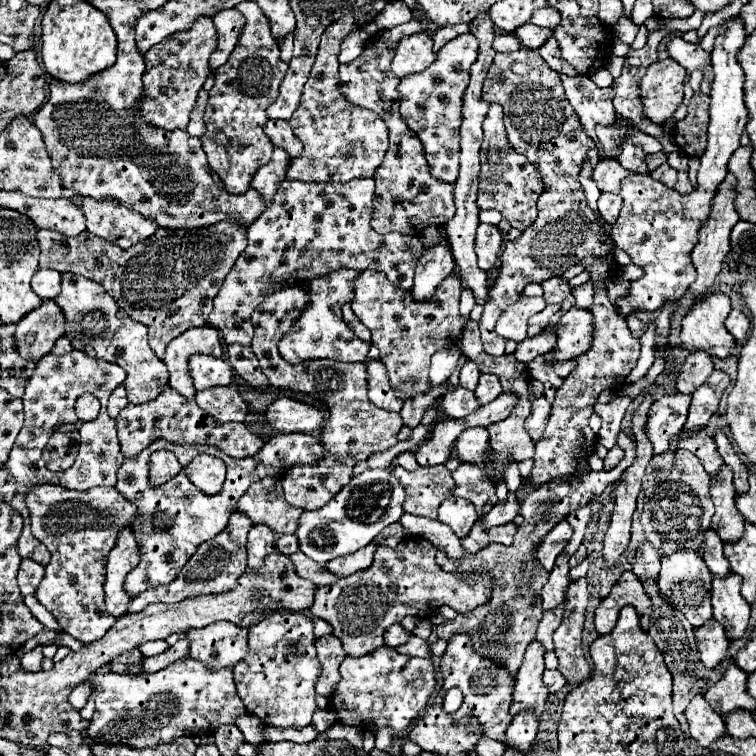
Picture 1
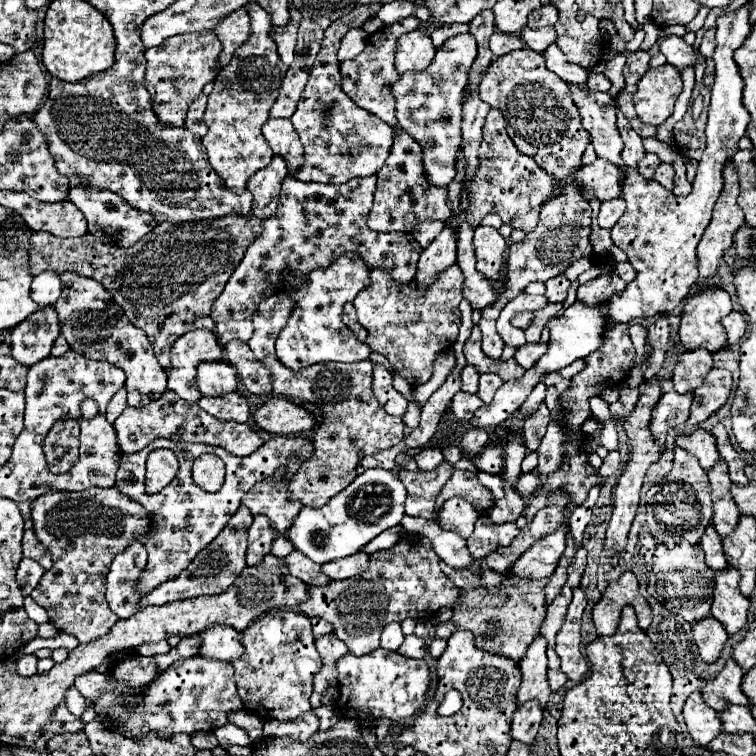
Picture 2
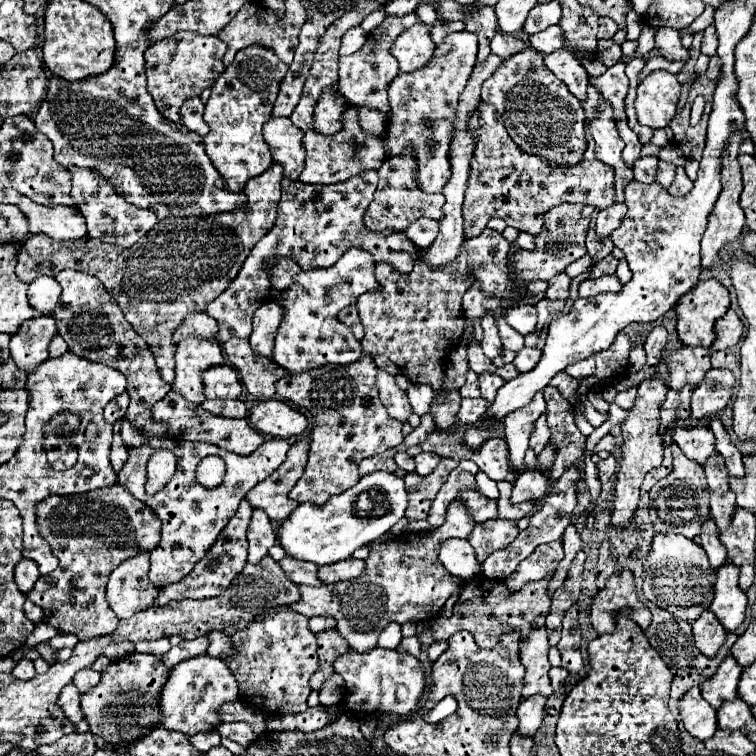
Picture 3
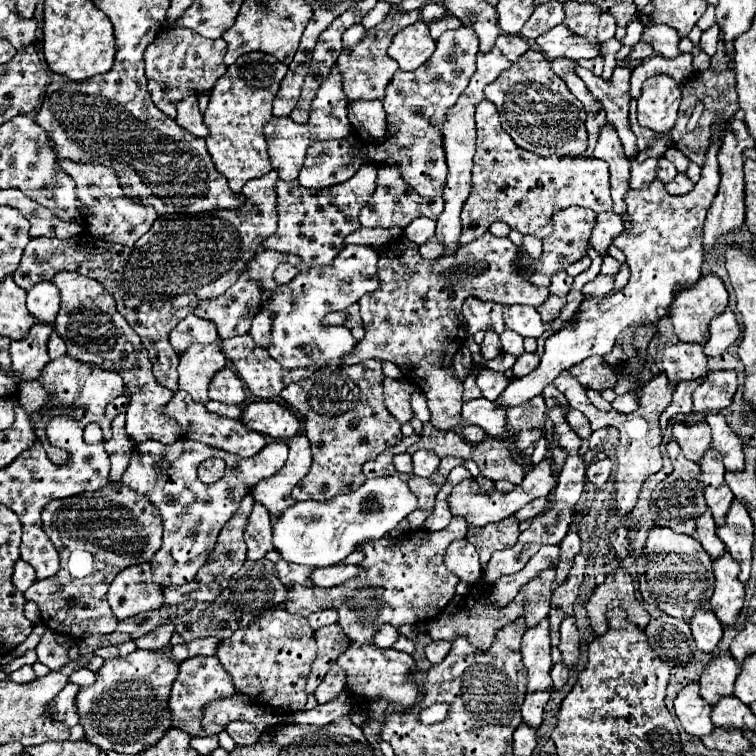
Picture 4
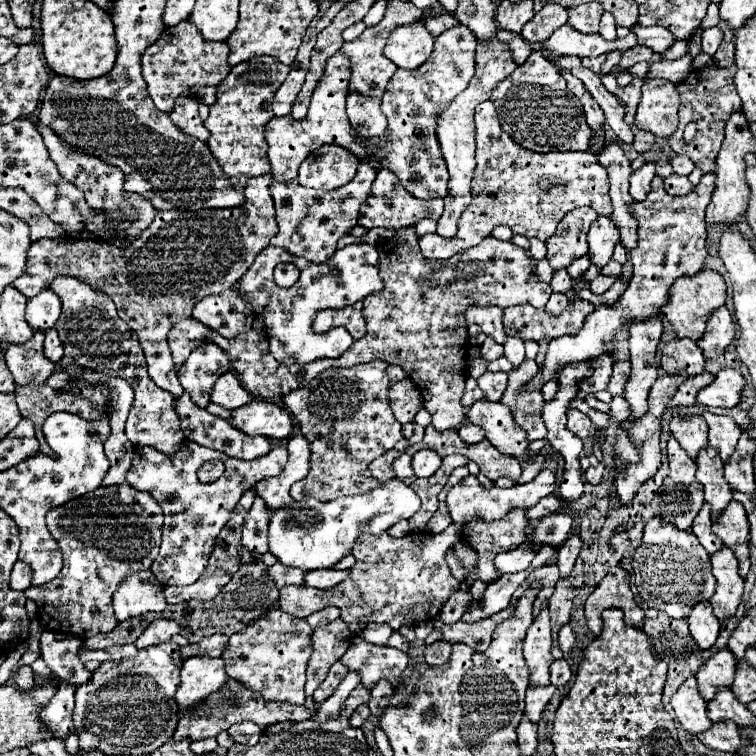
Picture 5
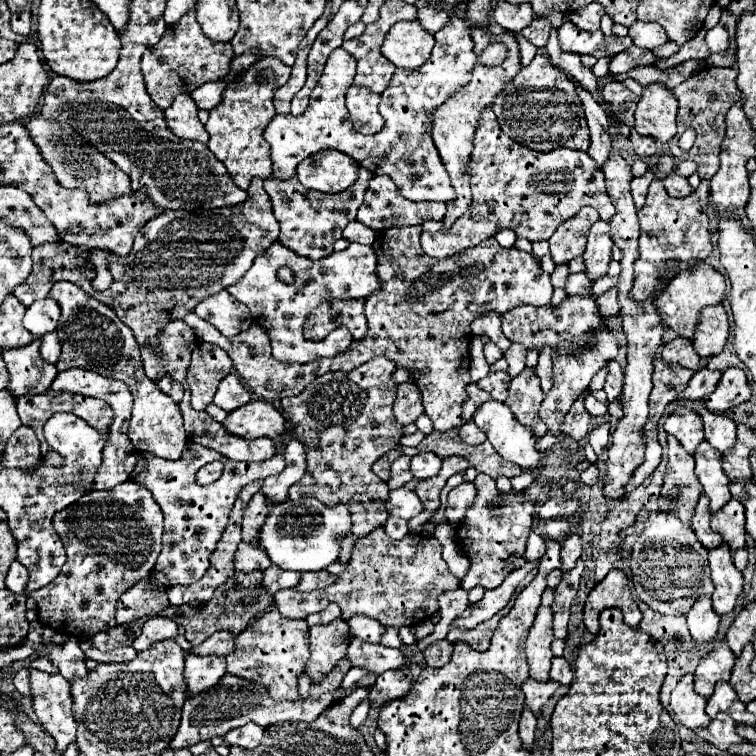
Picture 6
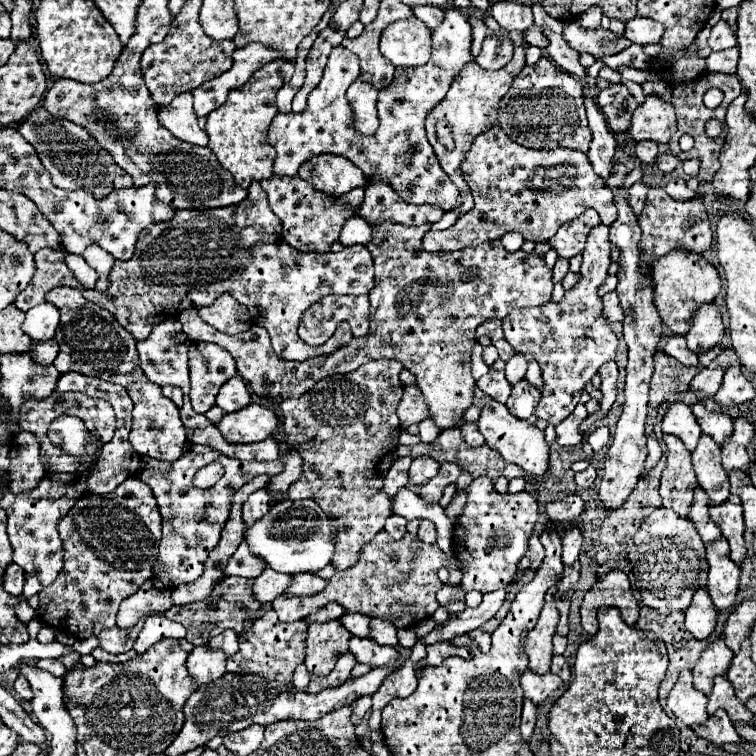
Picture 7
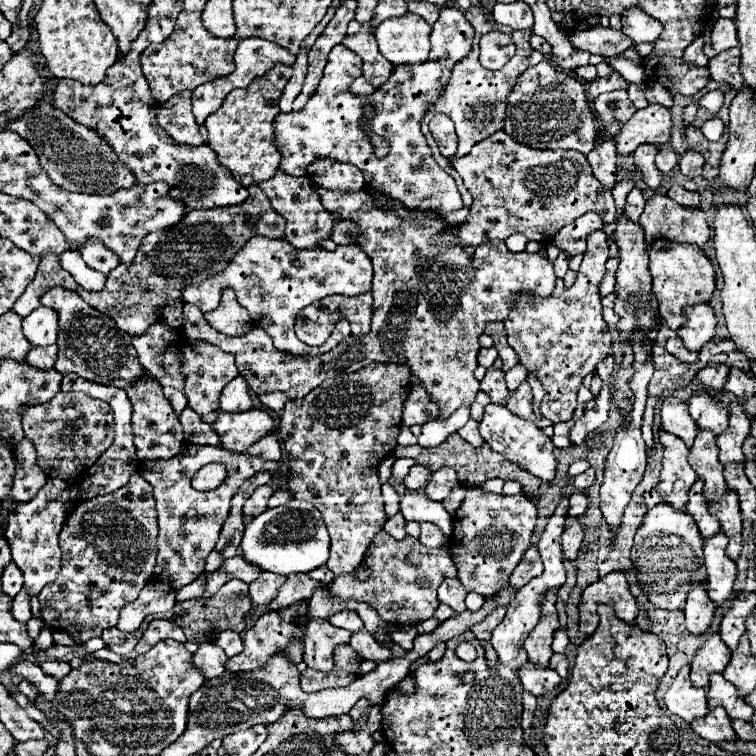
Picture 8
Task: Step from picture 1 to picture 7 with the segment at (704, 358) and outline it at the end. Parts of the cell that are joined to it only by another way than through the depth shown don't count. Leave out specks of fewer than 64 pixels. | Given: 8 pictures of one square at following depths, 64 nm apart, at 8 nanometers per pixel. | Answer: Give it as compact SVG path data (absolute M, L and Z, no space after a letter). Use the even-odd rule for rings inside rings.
M672 336L672 338L668 340L668 344L664 346L664 354L676 358L676 360L682 362L684 366L694 366L694 368L698 366L698 356L688 350L684 336Z

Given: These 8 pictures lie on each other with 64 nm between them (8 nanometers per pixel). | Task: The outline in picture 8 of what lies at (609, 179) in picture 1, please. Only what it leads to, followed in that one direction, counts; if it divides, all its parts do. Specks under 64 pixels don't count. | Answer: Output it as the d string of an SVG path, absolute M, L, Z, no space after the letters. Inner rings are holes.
M500 130L488 136L488 140L474 144L468 156L462 156L454 162L454 168L462 176L468 192L472 194L474 204L470 208L470 216L466 218L466 222L462 222L452 230L436 234L432 238L432 244L446 242L446 244L478 246L482 240L506 240L514 232L524 234L528 240L548 244L562 226L574 222L578 216L590 210L598 212L604 224L612 224L616 220L616 206L612 192L596 180L586 156L576 150L534 150L514 142L506 132Z

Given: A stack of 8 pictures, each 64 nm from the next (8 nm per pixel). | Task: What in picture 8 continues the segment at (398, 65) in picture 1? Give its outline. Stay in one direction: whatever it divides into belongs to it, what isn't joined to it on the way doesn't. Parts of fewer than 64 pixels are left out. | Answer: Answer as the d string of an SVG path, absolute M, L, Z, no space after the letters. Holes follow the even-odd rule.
M416 14L384 20L376 28L378 48L394 66L420 64L428 60L430 52L430 26Z

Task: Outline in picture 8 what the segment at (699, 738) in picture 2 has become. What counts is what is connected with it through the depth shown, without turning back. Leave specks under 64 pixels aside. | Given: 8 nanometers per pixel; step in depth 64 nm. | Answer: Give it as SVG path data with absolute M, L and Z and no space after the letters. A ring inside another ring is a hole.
M690 670L678 672L676 680L672 682L670 690L664 696L666 708L680 716L682 720L686 720L688 724L704 714L708 714L708 706L706 706L706 692L700 688L694 688L690 682Z

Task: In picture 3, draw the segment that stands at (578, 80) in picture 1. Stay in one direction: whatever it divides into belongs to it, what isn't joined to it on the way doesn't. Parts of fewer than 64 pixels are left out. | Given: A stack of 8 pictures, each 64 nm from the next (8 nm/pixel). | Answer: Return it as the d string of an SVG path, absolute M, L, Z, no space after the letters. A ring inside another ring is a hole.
M600 96L594 112L596 112L596 118L588 122L588 128L596 142L596 158L614 168L614 172L616 172L616 180L614 180L616 202L624 202L624 188L634 176L632 168L628 168L620 156L624 142L618 136L616 122L612 120L612 108L608 108L608 100L604 100Z

